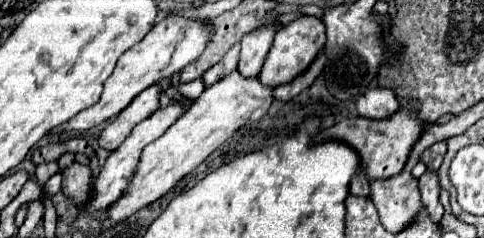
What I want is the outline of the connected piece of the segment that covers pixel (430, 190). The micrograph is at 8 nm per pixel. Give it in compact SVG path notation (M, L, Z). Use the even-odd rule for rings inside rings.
M425 172L419 178L419 192L421 192L421 202L427 208L427 214L433 222L439 222L443 216L443 206L439 202L439 180L437 172Z

